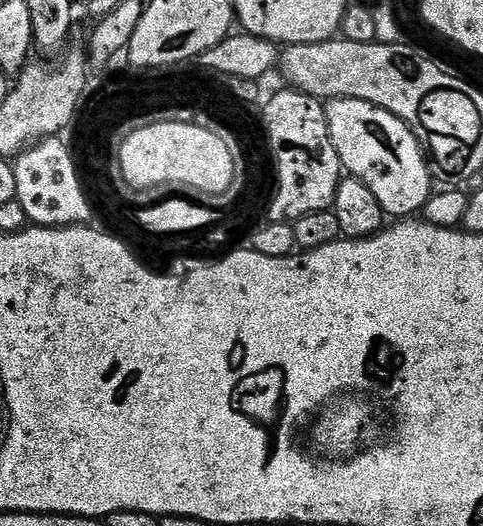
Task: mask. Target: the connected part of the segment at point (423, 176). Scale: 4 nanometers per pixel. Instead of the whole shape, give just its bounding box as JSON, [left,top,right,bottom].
[324,98,434,220]

